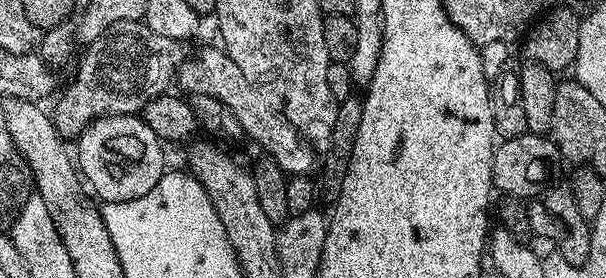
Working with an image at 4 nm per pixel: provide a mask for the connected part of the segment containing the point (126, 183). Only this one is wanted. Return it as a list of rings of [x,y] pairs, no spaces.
[[[105,115],[88,123],[77,138],[76,163],[83,180],[94,189],[99,200],[108,203],[134,200],[150,191],[163,176],[164,148],[141,116]]]

